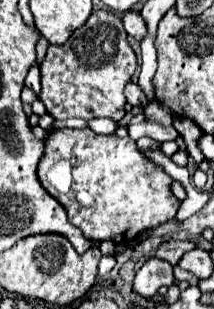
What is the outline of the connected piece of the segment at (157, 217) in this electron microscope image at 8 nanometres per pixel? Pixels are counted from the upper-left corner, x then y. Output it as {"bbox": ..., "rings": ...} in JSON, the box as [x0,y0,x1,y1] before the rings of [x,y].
{"bbox":[39,128,179,244],"rings":[[[61,128],[49,132],[45,140],[45,154],[39,162],[39,180],[43,188],[63,204],[67,210],[69,222],[75,224],[87,240],[111,240],[115,244],[129,244],[145,230],[151,230],[167,220],[173,220],[179,208],[179,200],[171,192],[173,178],[157,166],[153,160],[145,158],[137,148],[135,140],[119,138],[117,134],[99,136],[89,128],[69,130]]]}

